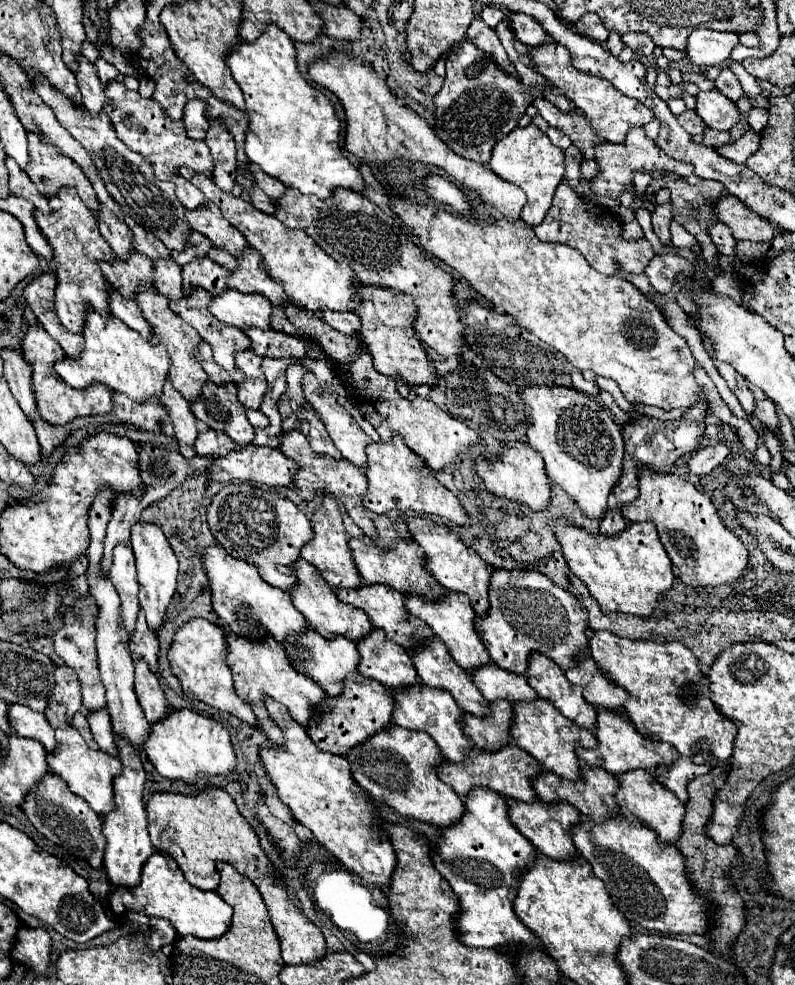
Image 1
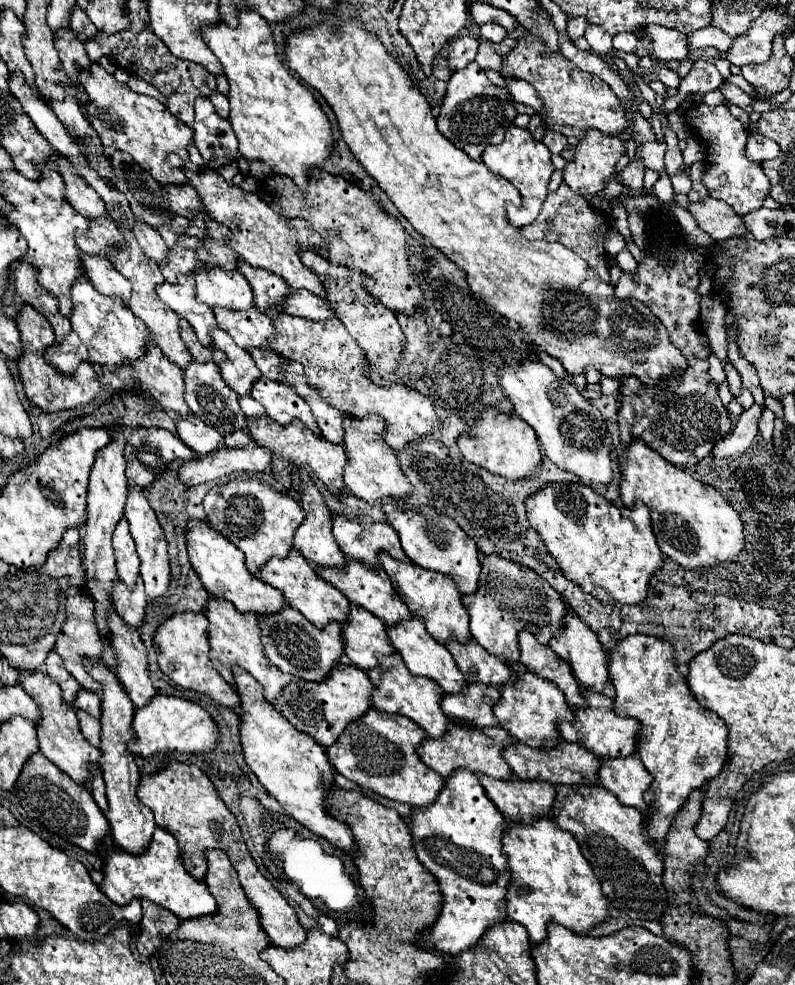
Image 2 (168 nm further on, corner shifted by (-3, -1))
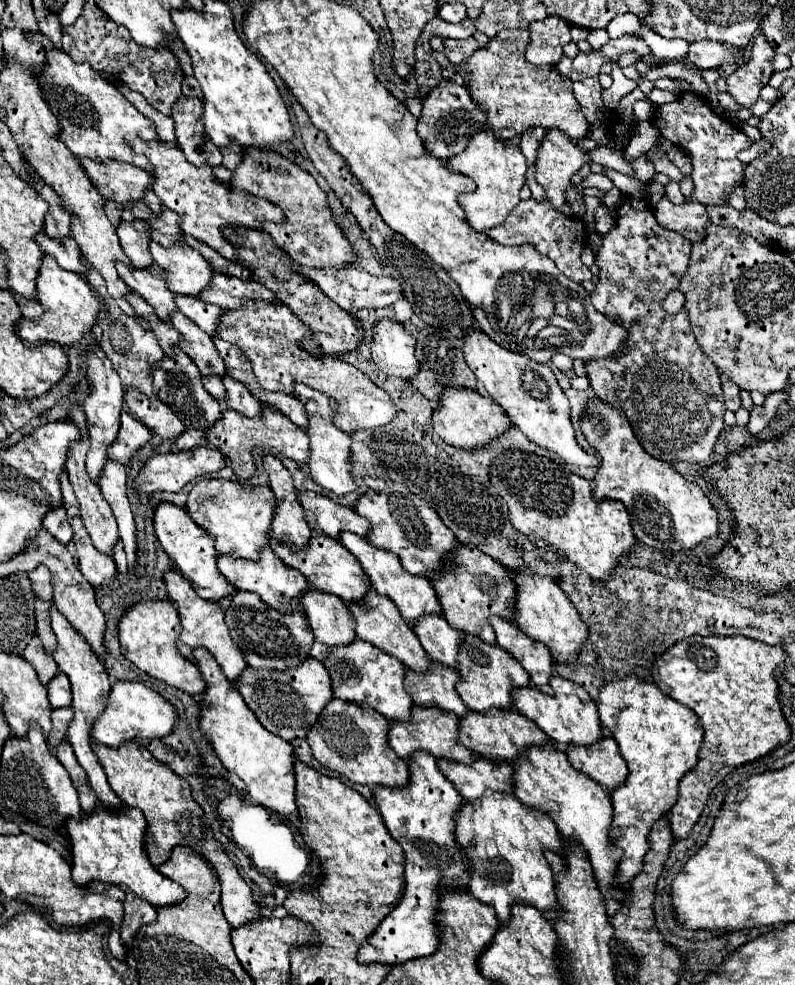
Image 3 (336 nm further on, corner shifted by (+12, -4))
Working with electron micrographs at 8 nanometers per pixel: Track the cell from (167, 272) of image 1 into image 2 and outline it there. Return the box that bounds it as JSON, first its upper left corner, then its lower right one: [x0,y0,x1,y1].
[134,223,170,265]

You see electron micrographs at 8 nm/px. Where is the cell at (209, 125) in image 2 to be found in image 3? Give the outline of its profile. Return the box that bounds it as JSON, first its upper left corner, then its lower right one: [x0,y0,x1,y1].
[171,96,223,166]

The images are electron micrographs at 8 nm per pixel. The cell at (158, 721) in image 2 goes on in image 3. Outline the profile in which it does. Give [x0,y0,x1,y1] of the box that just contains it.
[93,680,177,748]

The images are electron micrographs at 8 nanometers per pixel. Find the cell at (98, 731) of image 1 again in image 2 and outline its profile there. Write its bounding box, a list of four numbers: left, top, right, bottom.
[74,689,100,719]

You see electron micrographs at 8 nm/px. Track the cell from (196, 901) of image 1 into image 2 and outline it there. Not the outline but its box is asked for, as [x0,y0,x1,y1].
[102,829,216,921]

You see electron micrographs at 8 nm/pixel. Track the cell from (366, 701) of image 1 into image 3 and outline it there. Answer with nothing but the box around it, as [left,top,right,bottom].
[233,658,331,742]

